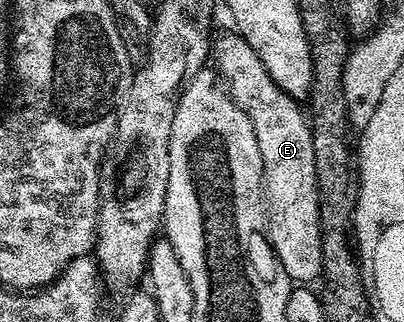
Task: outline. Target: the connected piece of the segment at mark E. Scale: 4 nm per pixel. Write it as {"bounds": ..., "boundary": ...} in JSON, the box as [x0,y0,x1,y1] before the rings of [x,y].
{"bounds":[214,31,324,283],"boundary":[[[229,31],[225,37],[215,38],[214,41],[214,68],[225,82],[232,81],[230,84],[230,92],[238,103],[238,107],[242,107],[242,111],[246,111],[250,115],[250,119],[254,123],[254,131],[258,135],[258,151],[262,151],[262,167],[264,168],[264,200],[266,202],[266,236],[272,250],[275,251],[276,257],[282,263],[282,267],[286,267],[286,275],[292,278],[296,283],[312,283],[312,280],[319,278],[324,272],[324,263],[322,261],[322,234],[320,233],[320,204],[318,203],[318,183],[316,182],[316,168],[314,167],[314,143],[312,142],[312,127],[309,118],[306,116],[305,110],[301,108],[298,102],[290,96],[286,91],[282,91],[278,87],[278,83],[274,83],[274,79],[270,79],[270,73],[266,71],[266,67],[262,67],[262,59],[258,59],[258,55],[254,51],[254,47],[250,47],[250,43],[246,43],[235,31]]]}

